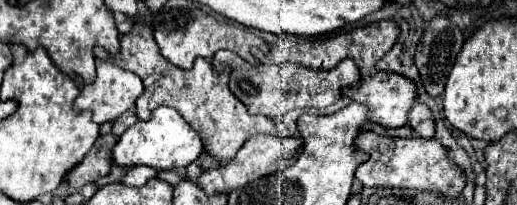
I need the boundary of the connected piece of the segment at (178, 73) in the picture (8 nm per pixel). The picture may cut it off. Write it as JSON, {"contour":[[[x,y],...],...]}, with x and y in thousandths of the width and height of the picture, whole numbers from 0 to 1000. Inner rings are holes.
{"contour":[[[261,102],[250,171],[234,180],[234,249],[222,278],[211,278],[211,298],[222,298],[230,327],[257,346],[277,385],[280,444],[265,483],[265,571],[288,590],[296,532],[323,512],[342,532],[354,580],[373,610],[393,668],[397,668],[397,737],[408,766],[420,766],[427,805],[439,805],[462,717],[474,707],[474,688],[489,659],[528,659],[532,600],[513,561],[482,561],[474,512],[443,444],[443,337],[416,366],[412,327],[400,288],[381,288],[377,327],[366,346],[354,346],[338,317],[331,317],[311,249],[304,239],[304,210],[296,190],[296,151],[280,132],[280,112]]]}

